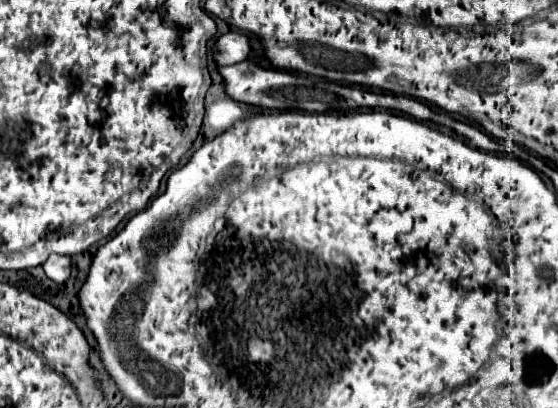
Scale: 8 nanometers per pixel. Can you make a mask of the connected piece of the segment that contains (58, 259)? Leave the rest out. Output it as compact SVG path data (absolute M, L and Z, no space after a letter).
M51 254L47 258L47 262L43 264L43 270L45 270L49 280L53 280L57 284L63 284L69 278L69 274L71 274L71 258L69 256Z

